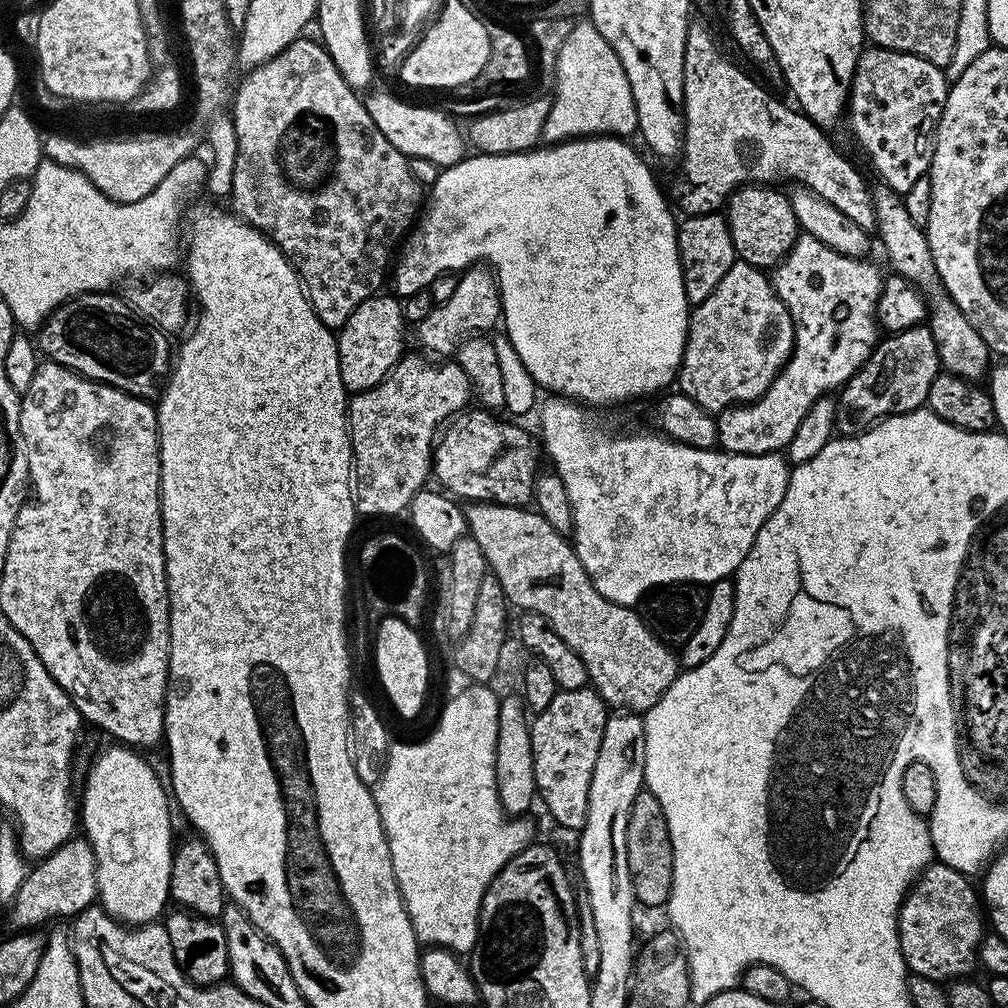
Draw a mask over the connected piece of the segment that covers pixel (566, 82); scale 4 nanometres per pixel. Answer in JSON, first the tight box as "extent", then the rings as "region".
{"extent":[543,21,637,145],"region":[[[591,21],[575,23],[562,44],[556,63],[556,92],[546,118],[543,139],[549,145],[585,136],[614,135],[626,138],[637,131],[637,108],[621,60]]]}

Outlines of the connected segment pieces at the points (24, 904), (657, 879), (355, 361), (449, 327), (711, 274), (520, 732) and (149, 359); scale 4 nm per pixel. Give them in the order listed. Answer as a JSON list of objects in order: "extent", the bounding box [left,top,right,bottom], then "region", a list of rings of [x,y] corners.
[{"extent":[10,839,97,930],"region":[[[87,839],[67,840],[37,864],[40,865],[37,868],[35,865],[29,871],[26,882],[22,882],[22,887],[18,890],[18,894],[10,906],[13,929],[36,930],[44,926],[40,924],[54,919],[55,916],[75,918],[97,903],[96,859]]]},{"extent":[624,790,674,909],"region":[[[642,790],[630,806],[630,822],[626,826],[626,850],[624,860],[628,864],[626,878],[632,884],[637,905],[663,909],[672,893],[674,882],[674,850],[670,842],[670,830],[666,814],[654,798],[654,794]]]},{"extent":[338,294,406,394],"region":[[[377,294],[362,302],[346,318],[338,330],[338,366],[342,370],[342,382],[349,394],[365,392],[378,386],[391,373],[392,367],[405,355],[404,328],[406,321],[402,304],[395,295]]]},{"extent":[415,266,501,358],"region":[[[473,266],[463,269],[454,286],[454,294],[450,294],[446,302],[432,307],[430,314],[426,315],[415,332],[421,346],[425,348],[425,353],[433,352],[428,354],[436,358],[448,358],[465,340],[477,334],[488,334],[495,324],[497,327],[501,323],[501,320],[500,288],[496,284],[495,272],[487,266]]]},{"extent":[676,212,738,306],"region":[[[707,212],[697,216],[685,215],[683,219],[676,226],[678,258],[682,266],[682,286],[686,290],[686,298],[689,305],[695,306],[706,302],[706,298],[714,294],[714,286],[722,282],[730,266],[738,263],[738,257],[734,250],[734,238],[730,238],[727,215]]]},{"extent":[494,695,538,818],"region":[[[519,695],[504,696],[498,710],[498,742],[494,754],[494,778],[498,790],[498,802],[503,806],[505,813],[512,818],[520,818],[532,808],[532,803],[537,803],[538,793],[536,779],[534,778],[534,754],[532,753],[532,730],[530,716],[524,707],[523,699]]]},{"extent":[38,291,174,398],"region":[[[107,291],[102,292],[84,292],[81,296],[74,296],[72,299],[67,300],[64,304],[60,304],[56,307],[50,315],[48,315],[43,324],[38,329],[38,348],[41,353],[51,363],[60,364],[64,368],[68,368],[71,372],[77,372],[79,376],[83,376],[86,380],[94,380],[98,384],[109,384],[111,388],[117,388],[122,390],[126,394],[131,396],[139,396],[141,398],[156,398],[159,397],[166,381],[169,379],[172,365],[174,363],[174,348],[173,345],[168,345],[169,337],[160,328],[155,328],[152,324],[146,320],[140,319],[139,316],[133,313],[131,306],[128,305],[127,300],[121,298],[119,295],[108,296]]]}]

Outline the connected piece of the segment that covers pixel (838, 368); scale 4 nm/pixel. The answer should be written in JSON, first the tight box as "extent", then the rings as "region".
{"extent":[716,234,882,456],"region":[[[804,234],[784,261],[771,269],[772,288],[792,315],[796,345],[766,394],[748,404],[733,404],[716,416],[716,442],[723,451],[736,456],[761,456],[787,449],[802,418],[806,418],[806,410],[818,398],[843,388],[868,361],[878,343],[876,303],[882,283],[882,272],[870,261],[842,254]]]}

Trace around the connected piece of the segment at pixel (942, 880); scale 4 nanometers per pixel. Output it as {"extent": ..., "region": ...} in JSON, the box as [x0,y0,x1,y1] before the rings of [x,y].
{"extent":[898,862,986,982],"region":[[[939,862],[929,864],[916,877],[916,883],[902,902],[898,922],[900,949],[909,973],[951,982],[971,977],[975,973],[972,971],[977,971],[978,949],[986,935],[986,920],[972,883],[964,873]]]}

